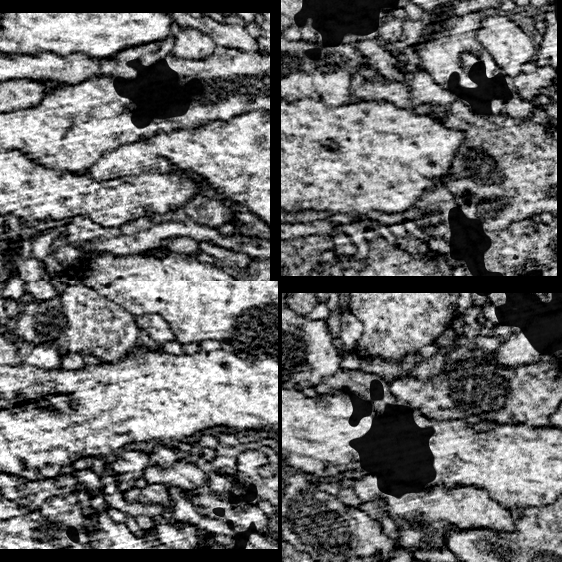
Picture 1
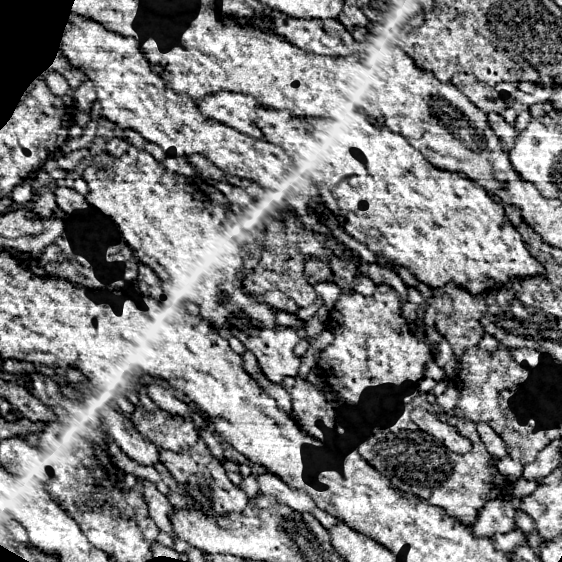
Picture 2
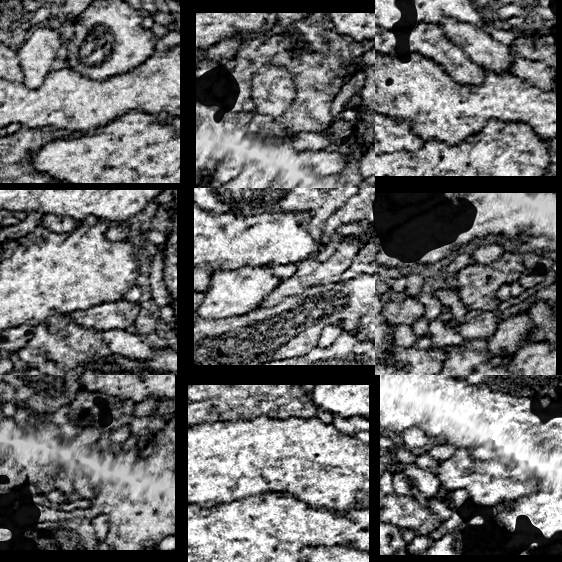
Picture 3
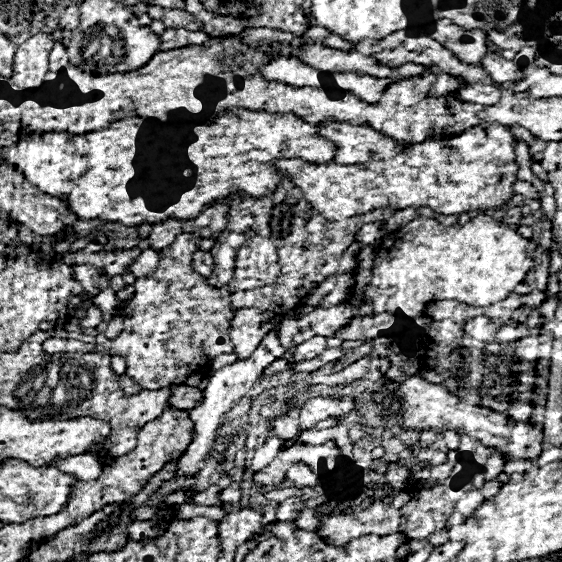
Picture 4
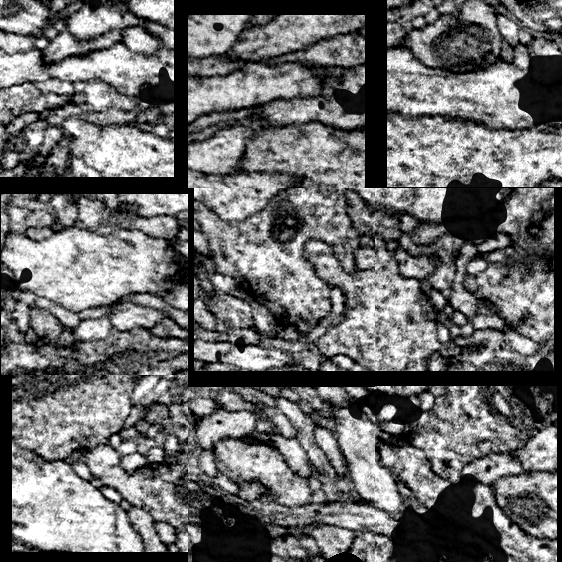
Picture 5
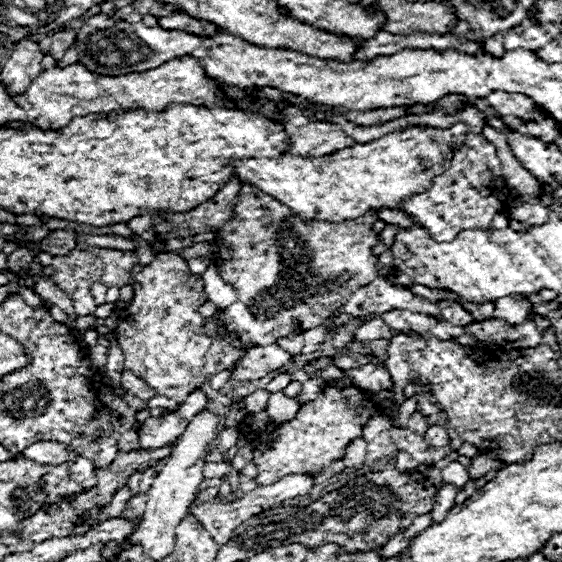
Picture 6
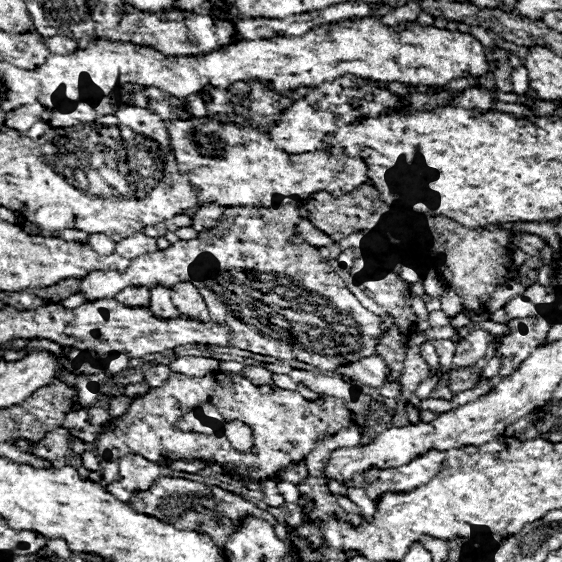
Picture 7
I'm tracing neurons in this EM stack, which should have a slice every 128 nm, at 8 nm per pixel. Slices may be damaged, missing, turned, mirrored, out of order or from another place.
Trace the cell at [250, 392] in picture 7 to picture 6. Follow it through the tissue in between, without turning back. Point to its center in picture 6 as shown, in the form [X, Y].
[306, 446]

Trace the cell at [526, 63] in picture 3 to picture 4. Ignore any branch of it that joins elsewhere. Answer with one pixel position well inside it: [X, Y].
[500, 71]

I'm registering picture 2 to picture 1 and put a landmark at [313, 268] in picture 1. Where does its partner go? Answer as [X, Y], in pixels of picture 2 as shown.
[323, 286]

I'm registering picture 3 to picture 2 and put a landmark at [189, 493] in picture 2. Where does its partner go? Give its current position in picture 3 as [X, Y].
[431, 335]

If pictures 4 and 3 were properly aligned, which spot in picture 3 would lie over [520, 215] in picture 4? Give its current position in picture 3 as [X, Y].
[142, 220]

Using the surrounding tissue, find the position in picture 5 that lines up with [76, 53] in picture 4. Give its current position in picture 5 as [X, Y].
[497, 52]

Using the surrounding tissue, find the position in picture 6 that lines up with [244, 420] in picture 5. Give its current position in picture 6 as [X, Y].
[317, 408]

